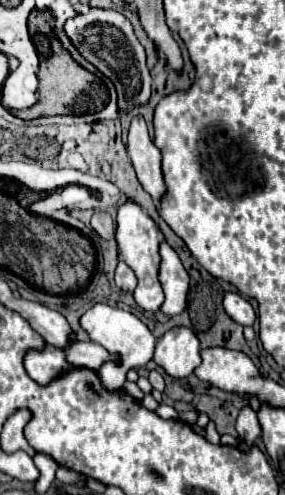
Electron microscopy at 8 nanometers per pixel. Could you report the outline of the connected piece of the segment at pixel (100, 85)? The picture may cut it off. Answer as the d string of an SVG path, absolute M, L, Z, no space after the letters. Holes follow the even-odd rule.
M31 33L31 39L35 41L37 53L41 57L39 67L39 105L17 111L17 117L21 119L37 119L43 115L85 115L85 113L97 113L103 111L111 97L107 85L91 71L85 71L79 67L77 61L69 55L69 51L59 43L59 39L53 33ZM81 73L81 75L77 75Z

